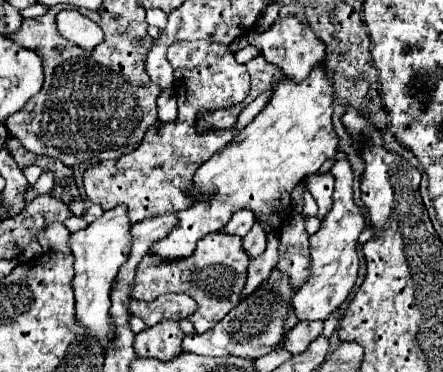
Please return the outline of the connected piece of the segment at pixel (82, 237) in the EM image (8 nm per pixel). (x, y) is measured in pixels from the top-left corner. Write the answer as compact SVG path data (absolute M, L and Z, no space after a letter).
M117 206L113 210L107 210L99 220L91 222L85 230L73 232L69 236L69 248L75 256L75 278L73 278L73 290L77 300L77 322L83 324L87 330L101 340L101 344L107 348L111 340L111 320L109 320L109 292L115 282L115 276L119 272L119 266L129 256L131 246L131 222L127 216L125 206Z

